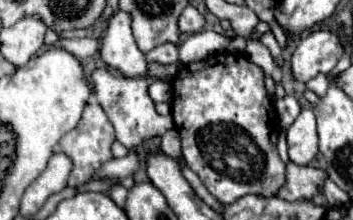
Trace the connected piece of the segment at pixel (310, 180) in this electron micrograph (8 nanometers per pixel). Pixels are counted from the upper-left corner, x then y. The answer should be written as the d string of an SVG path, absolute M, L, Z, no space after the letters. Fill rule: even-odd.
M289 162L285 166L285 184L279 188L279 198L295 202L301 198L313 198L313 194L323 188L325 170L311 168L311 166L297 166Z

